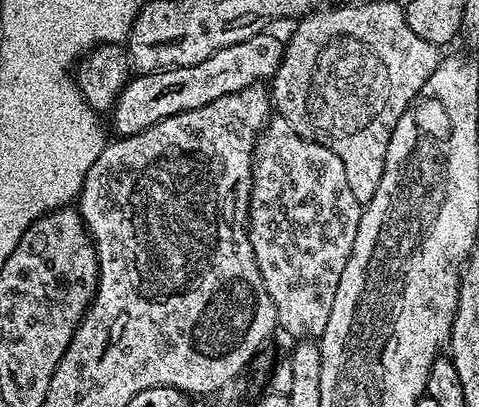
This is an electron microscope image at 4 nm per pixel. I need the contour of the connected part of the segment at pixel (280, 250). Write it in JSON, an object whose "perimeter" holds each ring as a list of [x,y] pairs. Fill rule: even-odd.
{"perimeter":[[[281,116],[271,117],[257,135],[248,185],[250,185],[250,248],[248,247],[248,250],[258,271],[257,281],[266,289],[265,297],[275,306],[278,325],[282,330],[286,329],[294,340],[306,340],[311,336],[320,336],[328,324],[328,316],[332,316],[332,300],[336,300],[336,288],[340,284],[340,276],[344,276],[344,268],[350,259],[352,244],[356,240],[356,232],[362,219],[363,203],[358,202],[356,196],[352,196],[352,188],[348,188],[348,176],[344,176],[344,164],[340,156],[336,156],[336,152],[332,152],[329,146],[315,142],[309,136],[303,136]]]}

